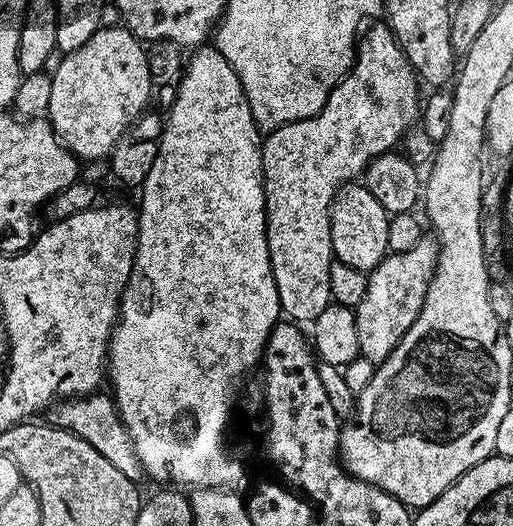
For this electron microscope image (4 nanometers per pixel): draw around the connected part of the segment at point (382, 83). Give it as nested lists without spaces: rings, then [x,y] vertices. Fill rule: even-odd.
[[[375,21],[362,32],[361,38],[357,43],[355,52],[355,61],[351,64],[351,69],[347,76],[339,82],[329,93],[327,104],[319,110],[317,114],[308,119],[293,121],[289,125],[281,125],[273,132],[270,132],[263,139],[263,192],[267,198],[267,244],[269,245],[269,261],[273,269],[273,277],[277,281],[277,293],[279,294],[279,306],[282,314],[291,321],[314,321],[332,302],[331,290],[329,289],[329,269],[333,262],[331,243],[330,243],[330,215],[331,207],[334,205],[335,195],[344,187],[344,184],[350,184],[358,180],[367,166],[371,164],[372,159],[378,155],[386,155],[392,150],[391,147],[411,126],[416,126],[417,120],[421,115],[421,95],[419,99],[418,91],[421,88],[420,80],[417,78],[411,63],[405,57],[401,45],[395,40],[395,34],[386,22]]]

